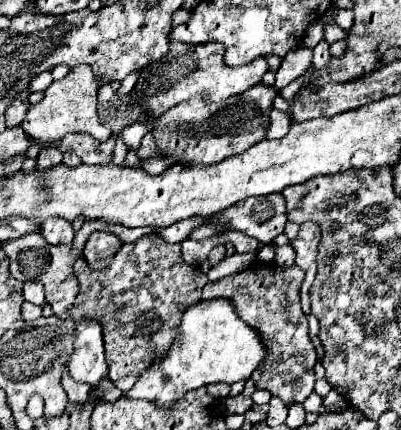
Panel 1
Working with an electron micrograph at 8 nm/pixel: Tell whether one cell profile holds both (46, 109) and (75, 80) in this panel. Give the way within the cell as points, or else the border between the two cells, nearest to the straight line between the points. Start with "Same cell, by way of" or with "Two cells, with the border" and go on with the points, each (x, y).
Same cell, by way of (65, 98)

